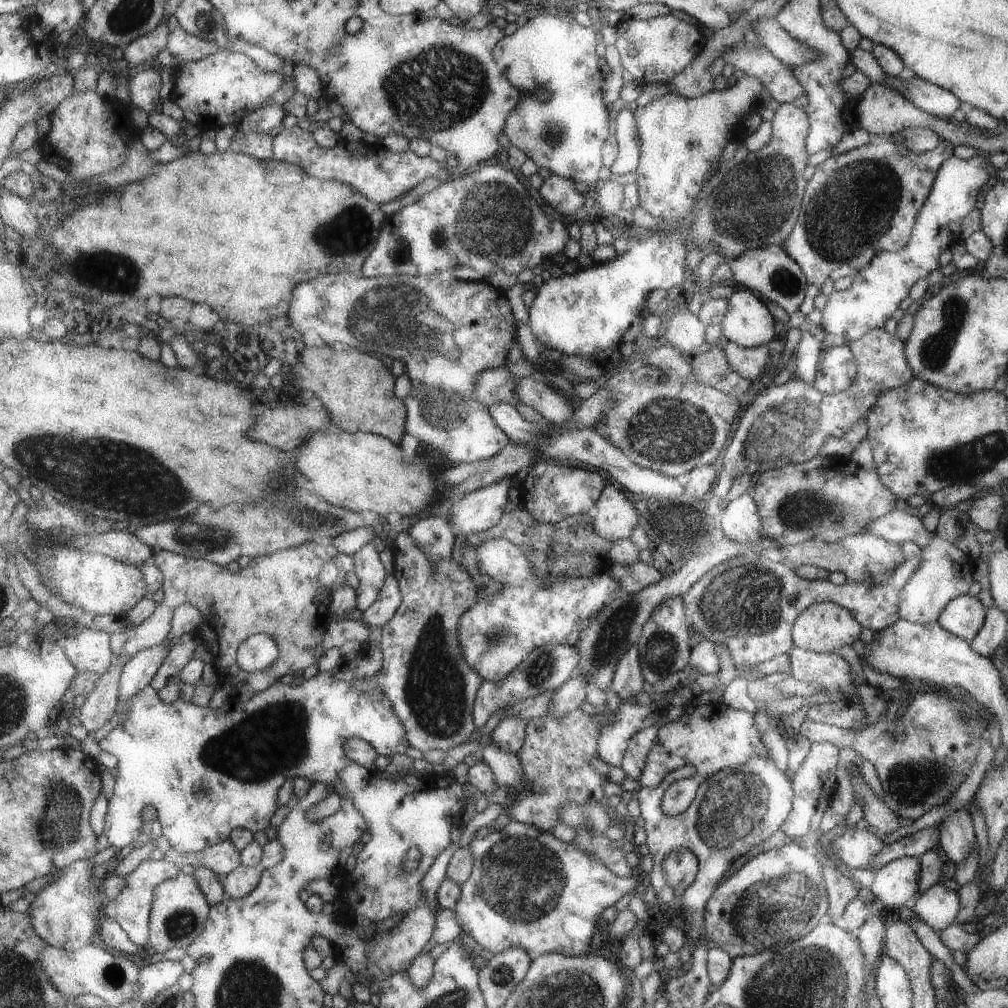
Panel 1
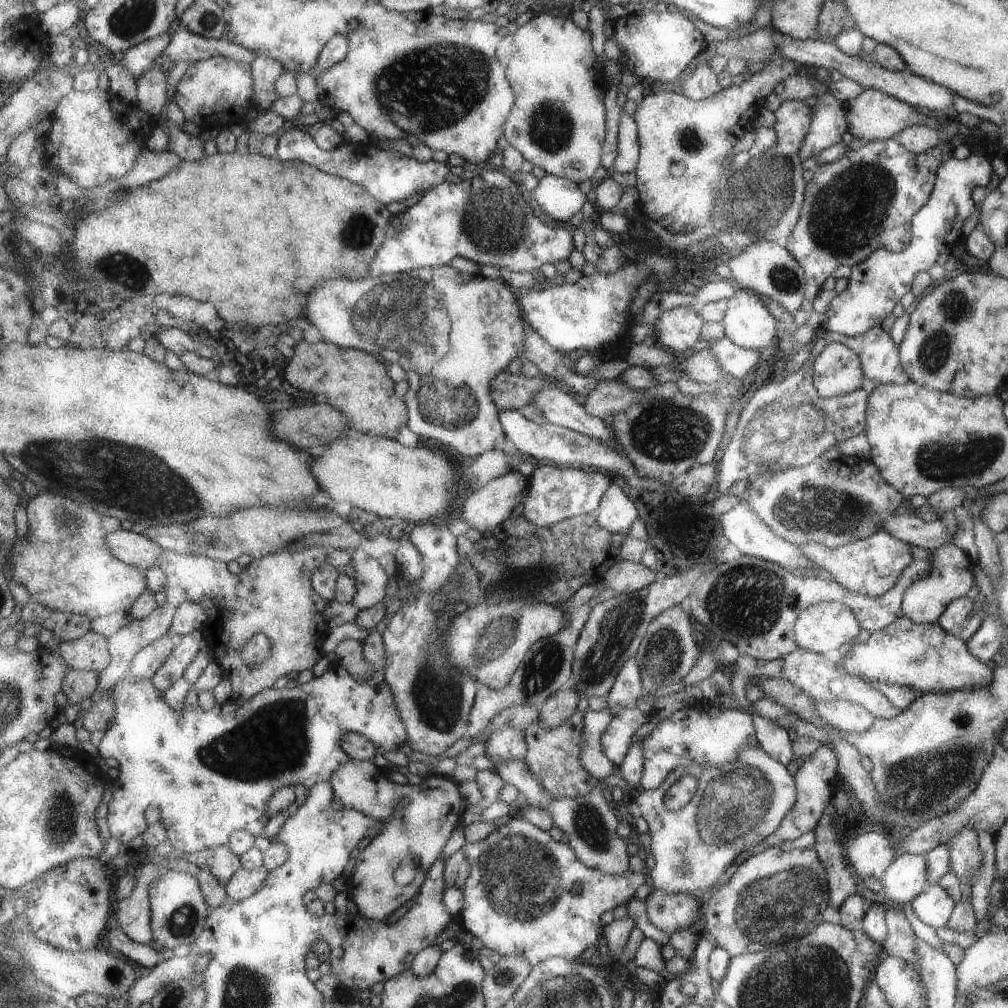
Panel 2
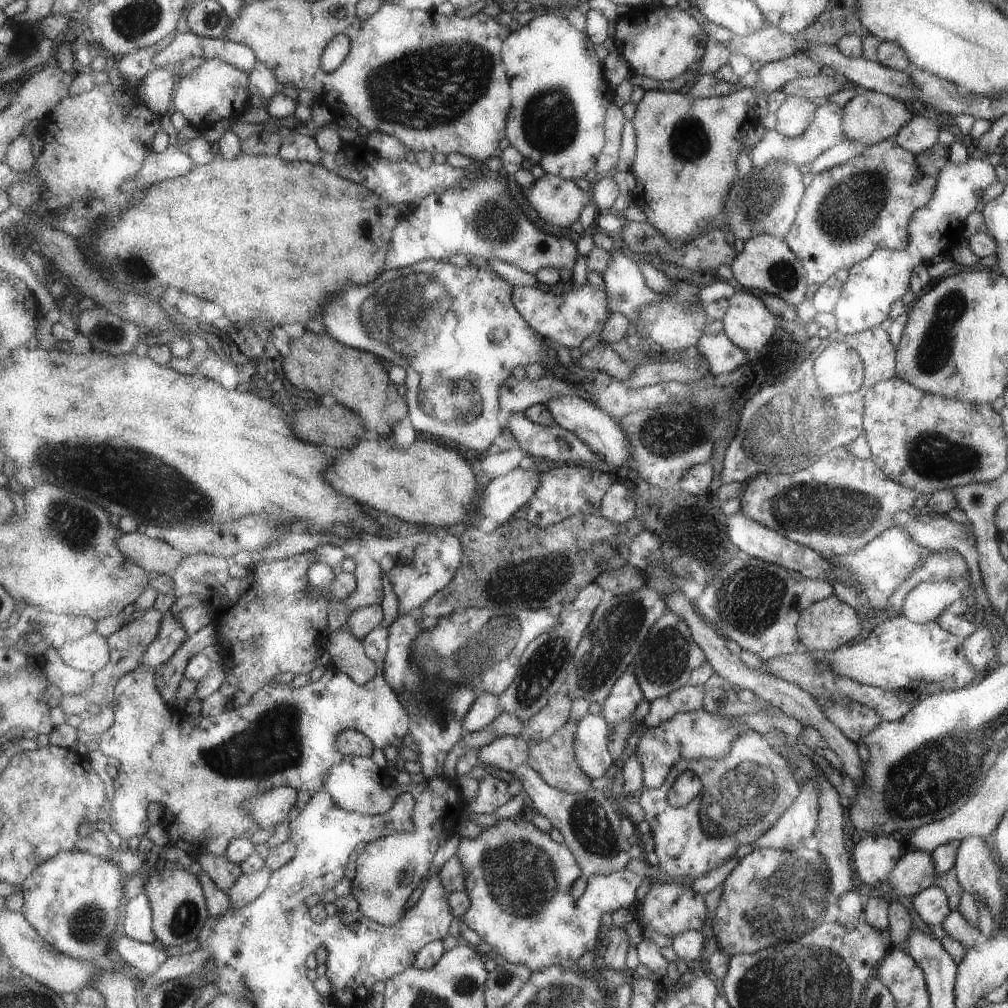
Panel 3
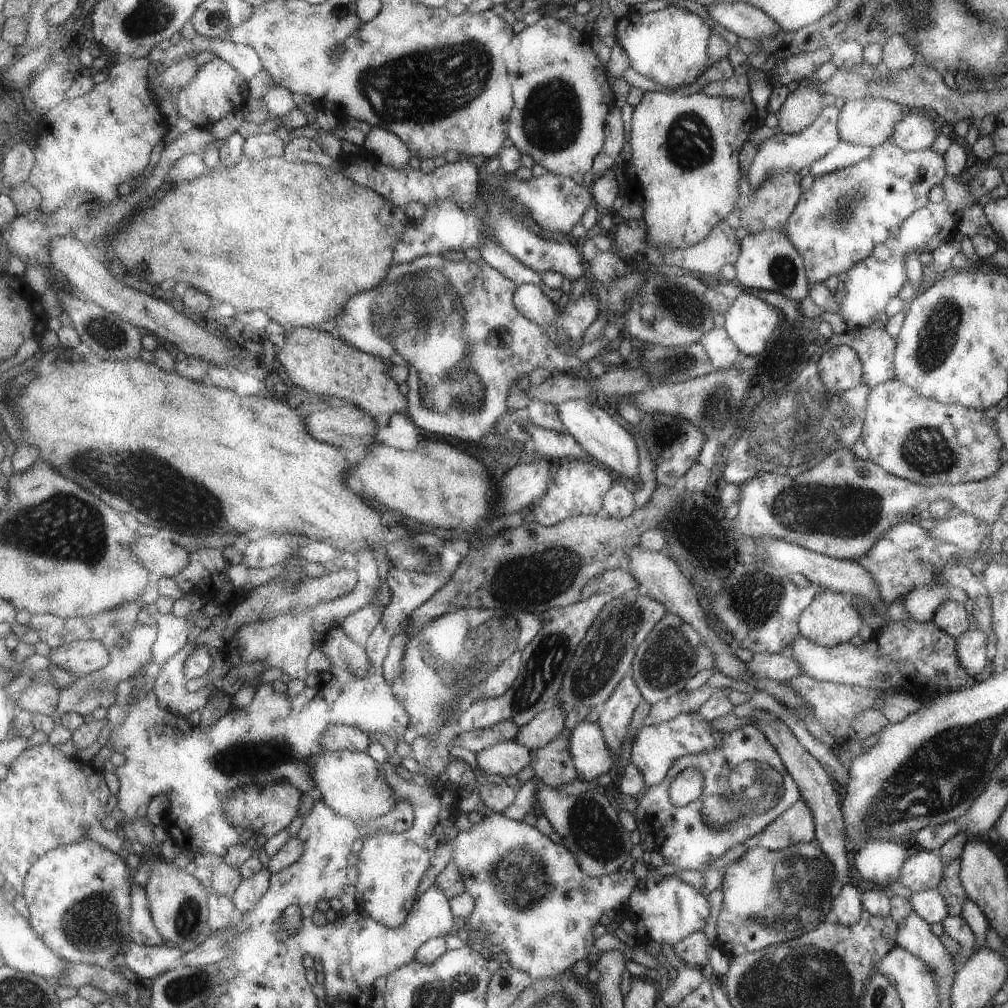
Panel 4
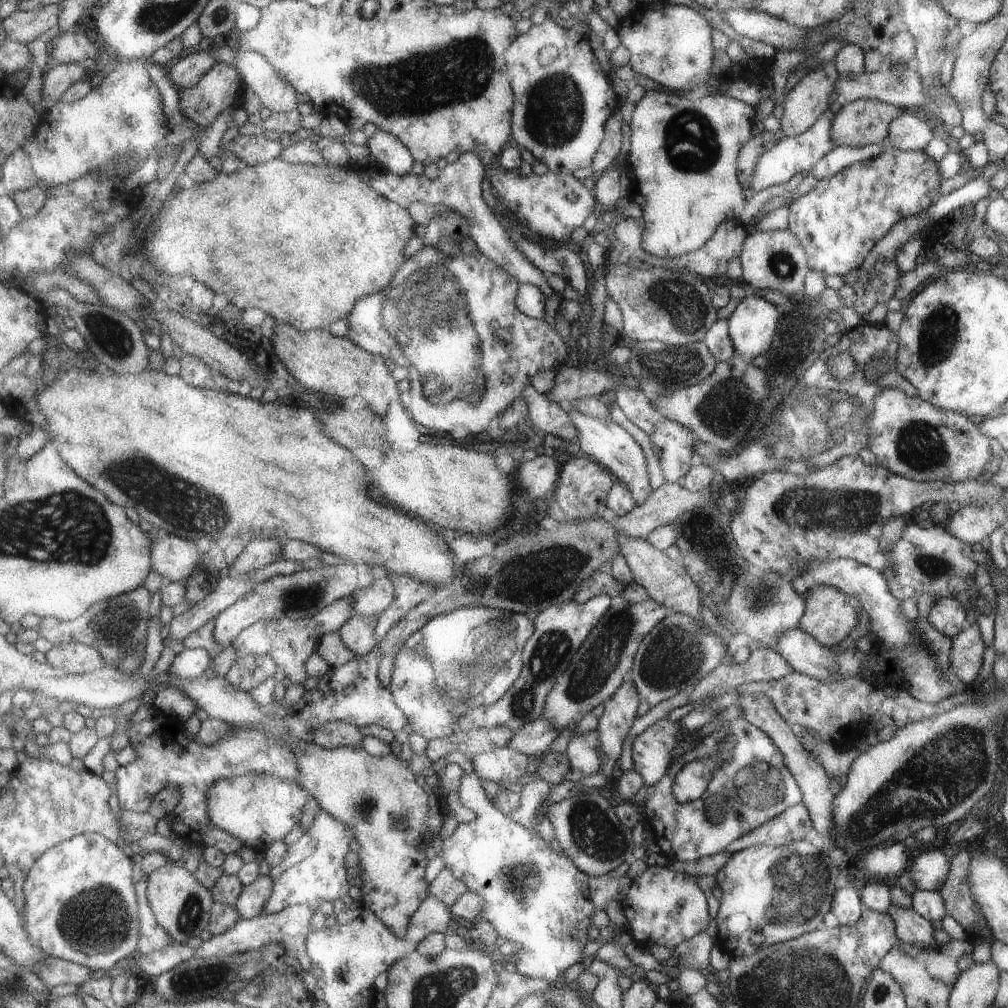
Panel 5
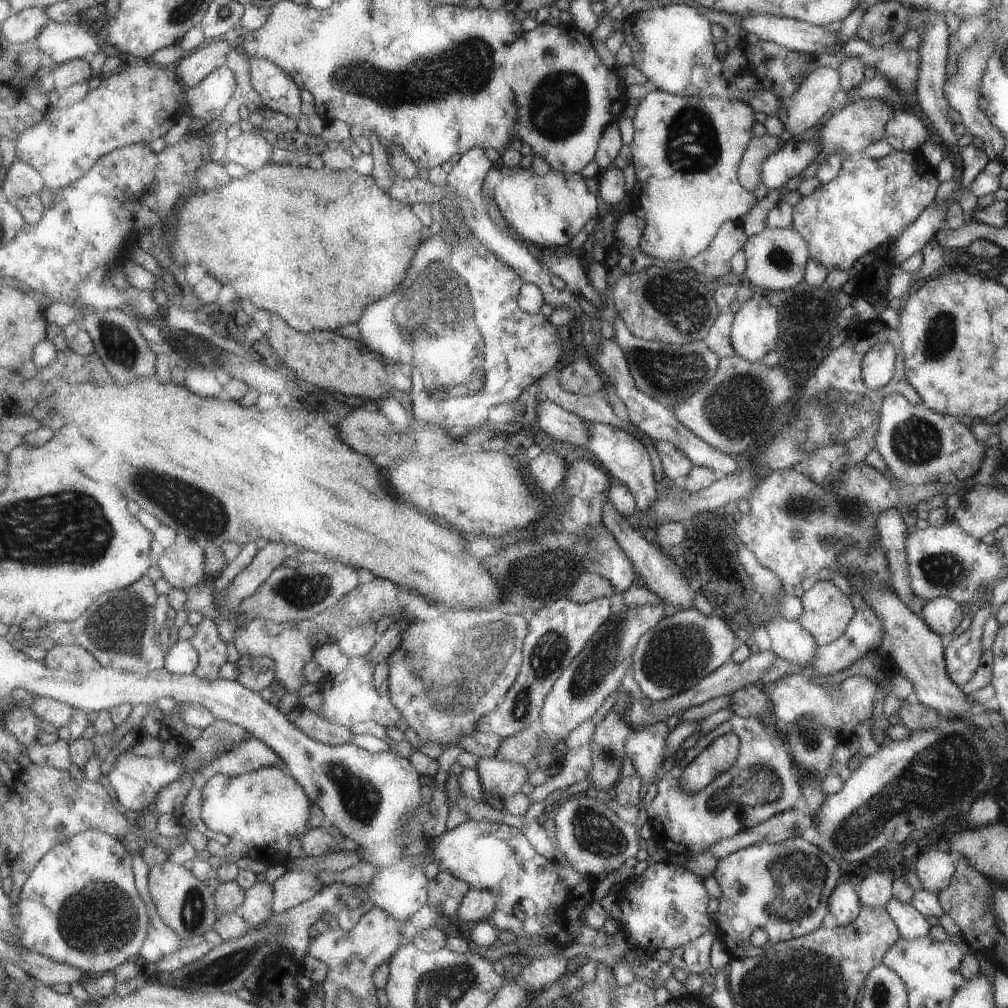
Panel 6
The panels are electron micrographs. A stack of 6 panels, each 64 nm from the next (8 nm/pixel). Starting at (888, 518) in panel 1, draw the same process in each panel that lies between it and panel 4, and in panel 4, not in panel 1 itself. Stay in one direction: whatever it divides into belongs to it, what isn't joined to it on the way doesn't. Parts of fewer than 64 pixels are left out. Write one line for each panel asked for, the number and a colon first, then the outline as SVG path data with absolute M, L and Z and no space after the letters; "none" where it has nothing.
2: M911 512L909 516L895 516L891 514L883 524L881 530L889 532L897 540L903 540L911 544L913 548L923 548L923 550L937 550L945 544L949 544L949 534L941 520L933 522L923 522L917 512Z
3: M911 516L903 526L909 536L919 542L919 546L929 548L931 552L959 552L969 566L973 578L973 592L977 598L983 598L983 582L979 572L979 552L975 544L975 528L971 524L949 520L947 516L931 516L929 520L921 520L919 516Z
4: M959 512L953 518L947 516L943 520L935 520L933 526L927 530L931 540L939 544L955 544L963 552L967 552L967 556L977 552L979 542L987 538L989 532L991 528L985 522L967 512Z

